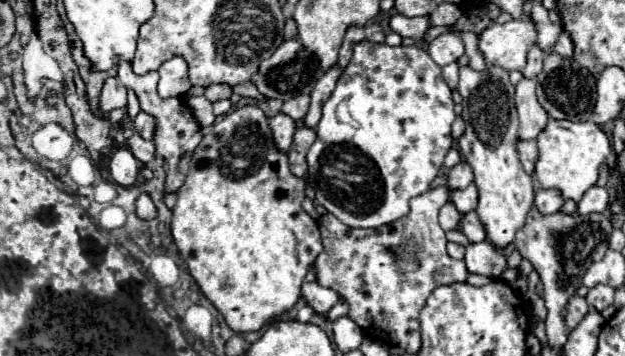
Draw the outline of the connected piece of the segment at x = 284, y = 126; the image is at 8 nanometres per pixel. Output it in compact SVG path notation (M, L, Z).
M283 113L269 119L269 127L273 129L273 139L277 141L279 149L289 151L289 147L293 143L295 125L297 125L297 121L293 121L289 115L283 115Z

